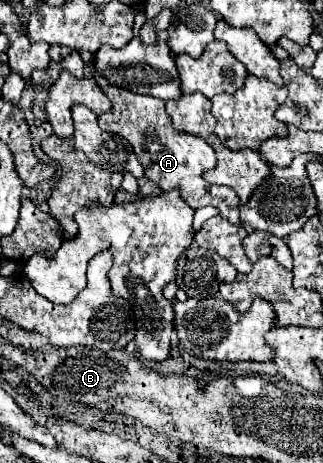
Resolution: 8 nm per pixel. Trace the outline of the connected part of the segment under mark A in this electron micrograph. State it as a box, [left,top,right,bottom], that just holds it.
[89,55,241,223]

